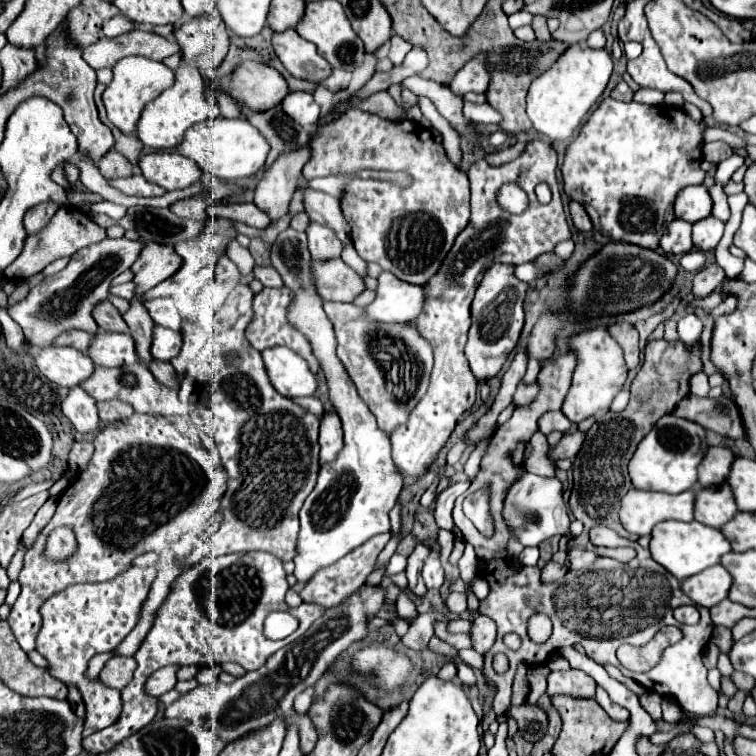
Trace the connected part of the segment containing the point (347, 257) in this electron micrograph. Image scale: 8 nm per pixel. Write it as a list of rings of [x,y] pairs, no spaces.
[[[347,243],[347,247],[345,247],[343,253],[341,253],[341,259],[343,259],[353,271],[357,271],[361,277],[365,277],[365,261],[357,255],[353,243]]]

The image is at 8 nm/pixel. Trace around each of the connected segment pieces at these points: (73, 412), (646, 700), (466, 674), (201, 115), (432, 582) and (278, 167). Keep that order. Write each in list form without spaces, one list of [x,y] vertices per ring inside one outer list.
[[[73,387],[67,399],[63,401],[63,413],[65,417],[73,423],[73,427],[83,433],[95,433],[99,429],[99,415],[97,415],[97,405],[91,395],[87,395],[81,387]]]
[[[645,693],[641,697],[641,707],[655,719],[659,721],[662,718],[662,704],[663,697],[659,693]]]
[[[457,659],[455,663],[457,663],[457,669],[459,669],[459,673],[457,673],[459,681],[461,681],[463,685],[473,685],[473,683],[477,681],[477,677],[475,677],[475,671],[473,671],[469,665],[465,665],[461,659]]]
[[[183,63],[175,71],[175,85],[169,87],[167,91],[163,91],[163,95],[159,95],[155,101],[151,101],[143,109],[143,115],[141,115],[139,127],[137,127],[137,137],[141,139],[143,145],[147,145],[151,149],[175,149],[175,147],[179,147],[179,141],[183,139],[185,131],[193,123],[205,121],[209,117],[219,117],[219,109],[215,103],[207,101],[205,81],[203,81],[201,73],[197,71],[197,67]]]
[[[431,543],[431,555],[423,567],[423,581],[425,581],[427,589],[441,589],[441,585],[445,583],[443,567],[439,563],[439,545],[437,543]]]
[[[309,147],[281,155],[273,165],[263,169],[263,177],[255,187],[255,205],[265,211],[271,223],[289,215],[289,203],[295,193],[299,171],[309,159]]]

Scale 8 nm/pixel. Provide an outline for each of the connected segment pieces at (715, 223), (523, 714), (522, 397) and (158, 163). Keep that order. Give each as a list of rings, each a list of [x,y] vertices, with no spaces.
[[[705,217],[693,225],[693,245],[699,251],[711,251],[717,247],[719,239],[723,237],[725,223],[715,217]]]
[[[525,703],[525,705],[519,705],[519,707],[511,707],[505,713],[505,717],[517,721],[517,727],[519,727],[523,739],[529,741],[529,743],[535,743],[537,739],[541,739],[545,729],[547,729],[547,715],[537,705]]]
[[[537,381],[531,383],[531,385],[521,383],[521,385],[517,387],[515,395],[513,395],[513,403],[515,403],[517,407],[521,407],[521,405],[529,405],[529,403],[533,403],[535,393],[539,393],[539,383],[537,383]]]
[[[153,151],[139,159],[139,169],[149,183],[155,183],[167,191],[185,189],[197,183],[203,175],[191,159],[179,155],[177,151]]]

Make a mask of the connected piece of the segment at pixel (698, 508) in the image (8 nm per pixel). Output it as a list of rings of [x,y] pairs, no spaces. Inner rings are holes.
[[[727,483],[697,491],[697,499],[695,499],[695,519],[697,521],[719,529],[723,527],[723,523],[733,519],[737,513],[739,509],[737,509],[737,503]]]

